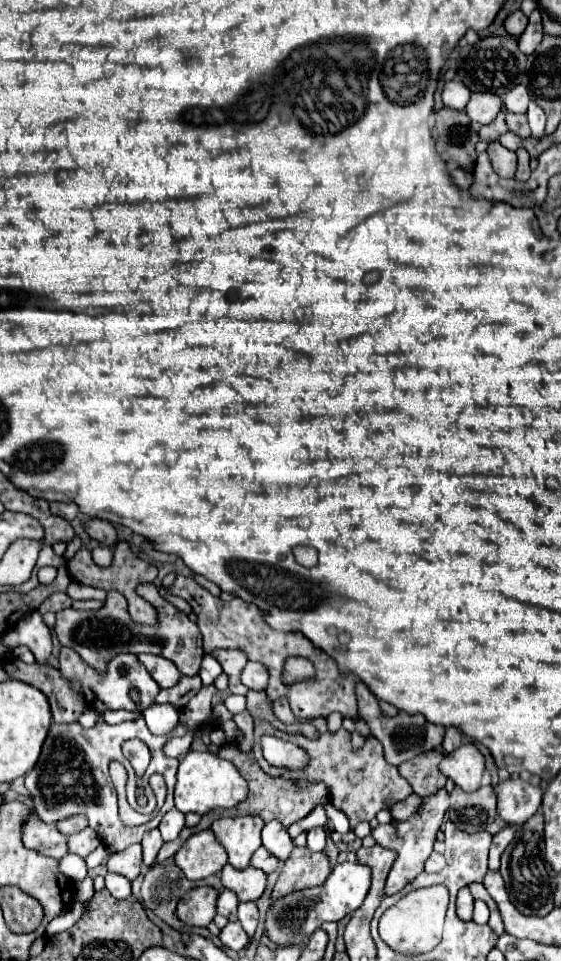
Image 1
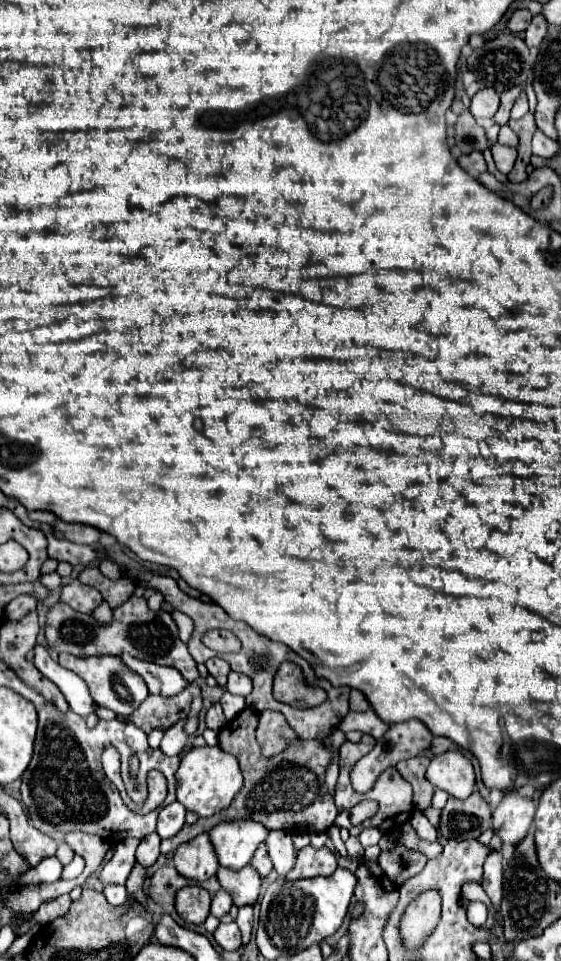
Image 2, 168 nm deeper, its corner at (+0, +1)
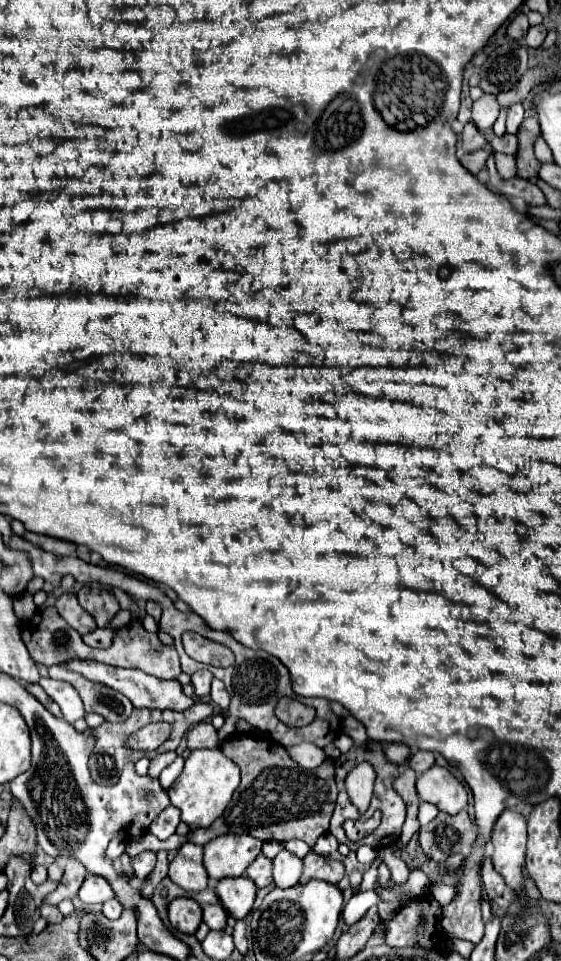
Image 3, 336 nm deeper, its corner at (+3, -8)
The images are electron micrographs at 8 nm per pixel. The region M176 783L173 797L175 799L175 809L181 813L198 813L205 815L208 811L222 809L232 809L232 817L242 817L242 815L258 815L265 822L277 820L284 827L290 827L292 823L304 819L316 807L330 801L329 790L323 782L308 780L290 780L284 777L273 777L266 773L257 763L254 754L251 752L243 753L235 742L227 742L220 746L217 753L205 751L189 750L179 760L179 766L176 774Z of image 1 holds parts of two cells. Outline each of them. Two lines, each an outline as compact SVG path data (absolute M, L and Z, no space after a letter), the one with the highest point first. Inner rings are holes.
M227 742L220 746L218 756L227 761L231 761L238 769L240 775L247 781L249 793L247 799L232 809L232 817L242 817L242 815L258 815L265 822L277 820L284 827L290 827L292 823L304 819L316 807L330 801L329 790L323 782L308 780L290 780L284 777L273 777L266 773L257 763L254 754L251 752L243 753L235 742Z
M208 750L185 753L179 760L176 779L173 793L175 809L185 814L194 812L202 816L214 809L230 809L245 801L249 793L246 779L232 762Z

